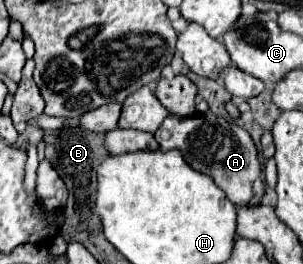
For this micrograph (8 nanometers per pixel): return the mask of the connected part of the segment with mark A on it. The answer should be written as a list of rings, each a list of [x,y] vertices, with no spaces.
[[[207,113],[181,119],[169,115],[165,123],[157,129],[155,139],[161,145],[161,151],[177,149],[181,153],[187,153],[183,155],[185,163],[191,165],[195,171],[209,175],[217,183],[217,187],[221,187],[227,193],[229,201],[237,207],[253,207],[261,203],[267,189],[263,163],[259,161],[257,147],[251,135],[229,117]]]

